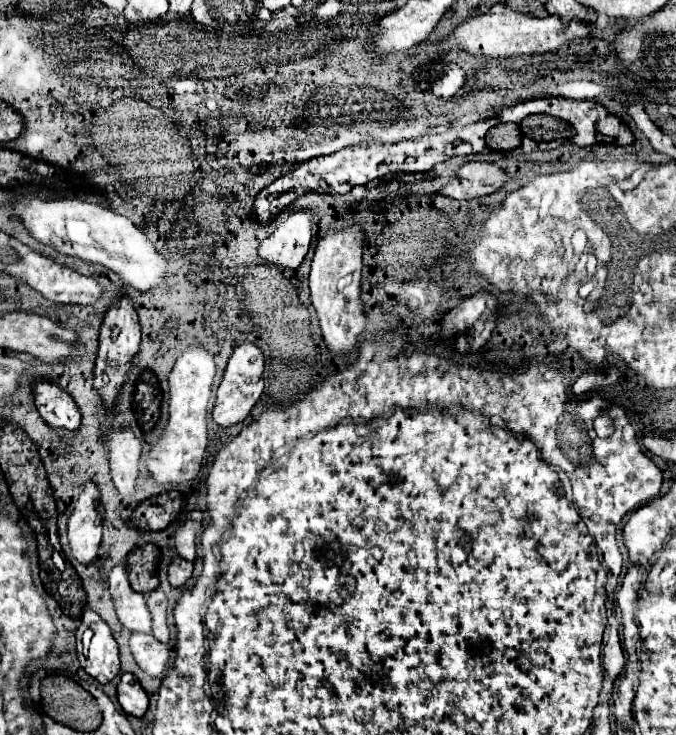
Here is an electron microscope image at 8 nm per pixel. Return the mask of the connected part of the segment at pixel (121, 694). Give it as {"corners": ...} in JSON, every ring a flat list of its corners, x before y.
{"corners":[[124,673,118,683,118,701,122,709,134,717,142,717,148,709,148,695,132,673]]}

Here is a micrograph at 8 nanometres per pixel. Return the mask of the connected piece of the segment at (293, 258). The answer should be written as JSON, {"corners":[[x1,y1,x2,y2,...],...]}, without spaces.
{"corners":[[310,211,292,213,268,239,260,243,258,257,280,269,296,269,310,247,310,217]]}

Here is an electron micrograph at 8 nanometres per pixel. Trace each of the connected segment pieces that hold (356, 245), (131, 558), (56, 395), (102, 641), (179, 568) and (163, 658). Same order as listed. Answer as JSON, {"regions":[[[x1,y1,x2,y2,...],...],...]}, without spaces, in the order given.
{"regions":[[[348,227,346,231,328,231,316,247,310,271,312,305,318,313,324,341,334,355,346,355,356,349,358,335,368,323,360,301,360,273,362,273,362,231]],[[152,543,144,547,136,547,128,553,126,571,134,591,150,593,158,587,158,575,156,575,158,557,160,557,160,549]],[[36,379,36,383,32,385,32,393,34,393,34,403,40,417,50,427,64,427,70,431,80,427,78,405,56,383,46,379]],[[86,609,84,611,82,625,84,625,84,629,92,629,94,631,94,637,92,637,92,643,90,643,90,649,88,649,84,671,90,677,94,677,98,683,106,685,120,671,118,645,116,645,116,641,112,637,110,627,92,609]],[[174,557,172,559,172,563,170,563,170,567,168,567,168,581,170,581,170,585,172,587,182,587,188,579,190,579,190,575,192,575,192,563,190,561,186,561,186,559,182,559,182,557]],[[132,633,130,651,134,655,134,661,138,663,138,667,144,673,156,677,156,675,162,675,166,671,170,651,168,651,168,647,164,643,156,641,152,635]]]}

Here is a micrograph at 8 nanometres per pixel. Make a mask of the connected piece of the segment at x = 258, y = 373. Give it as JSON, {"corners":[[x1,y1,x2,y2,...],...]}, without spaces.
{"corners":[[242,343,234,349,228,367,224,371,224,377,220,381,220,387,216,391,216,403,212,409,212,419,220,427,230,427,240,421,244,421,262,395,264,381,262,381,262,371,264,371,264,355,254,343]]}

